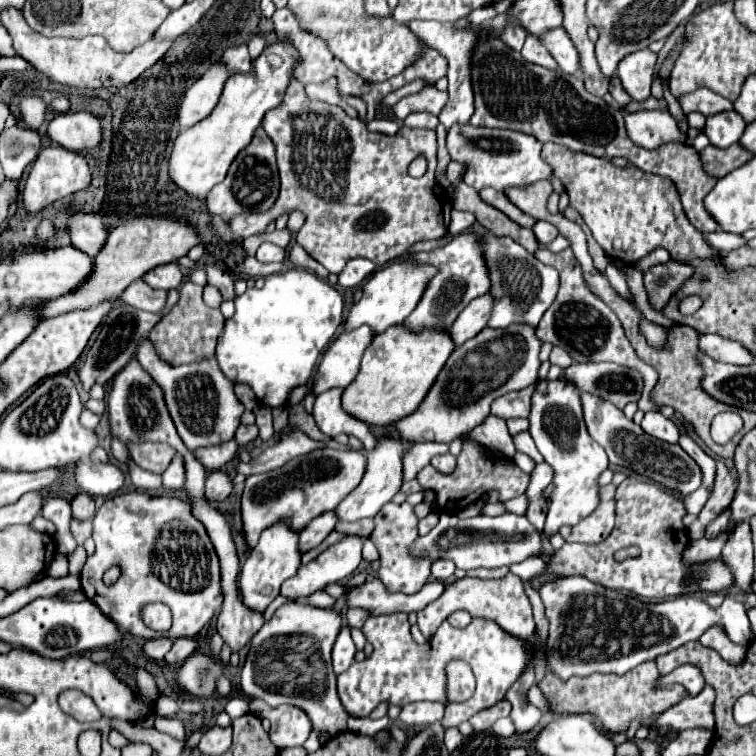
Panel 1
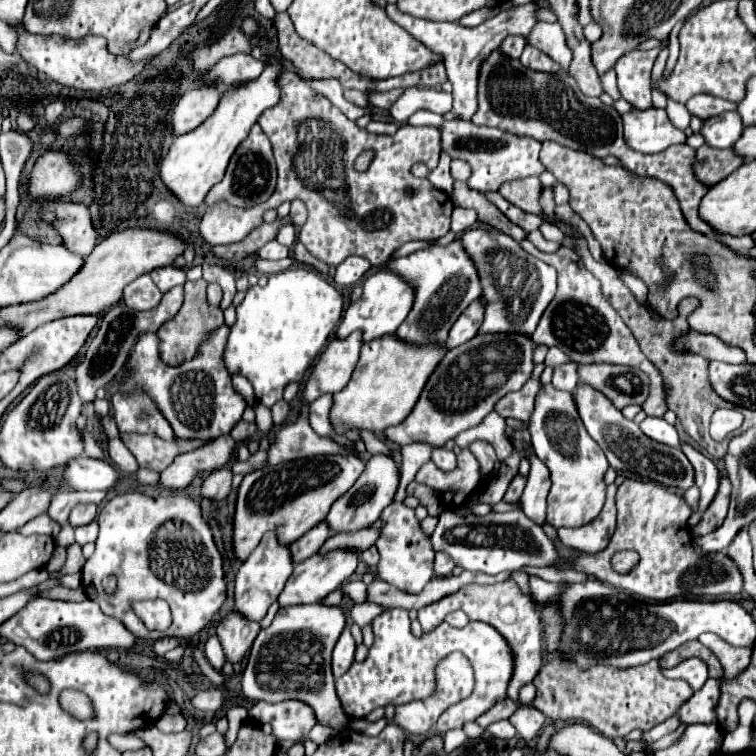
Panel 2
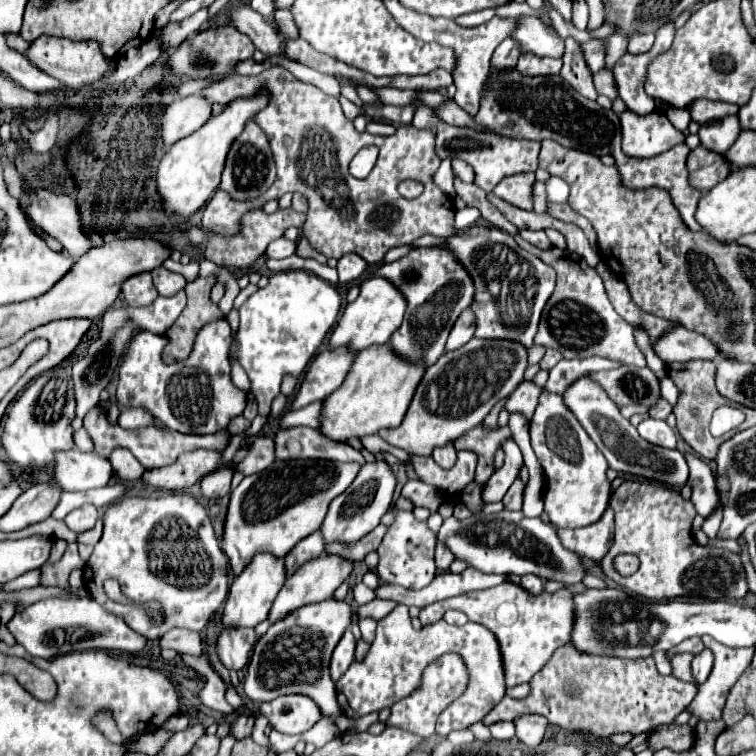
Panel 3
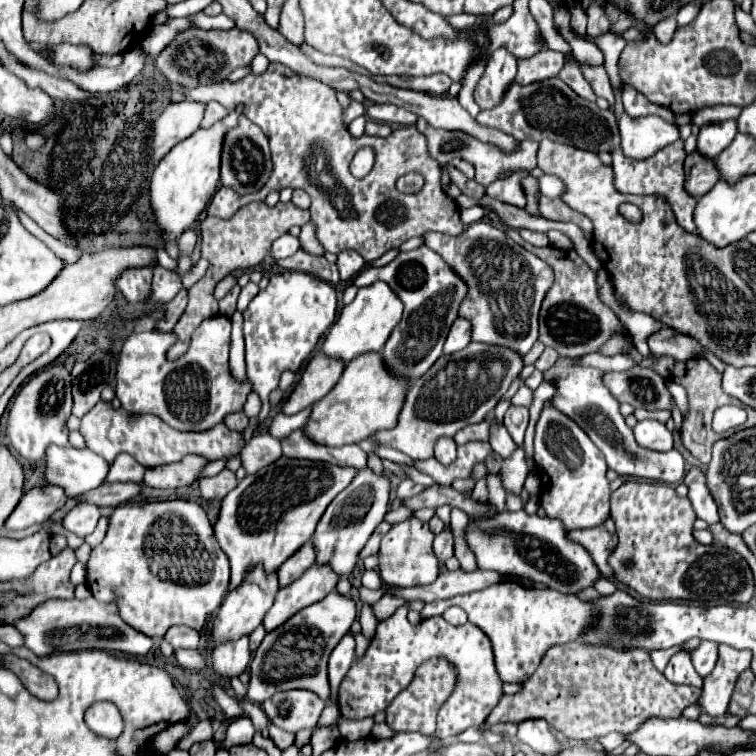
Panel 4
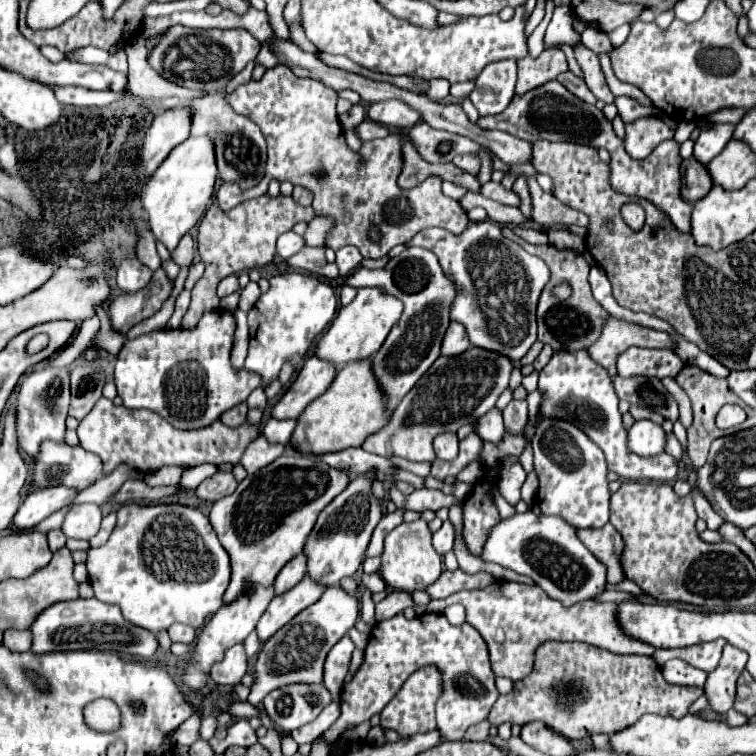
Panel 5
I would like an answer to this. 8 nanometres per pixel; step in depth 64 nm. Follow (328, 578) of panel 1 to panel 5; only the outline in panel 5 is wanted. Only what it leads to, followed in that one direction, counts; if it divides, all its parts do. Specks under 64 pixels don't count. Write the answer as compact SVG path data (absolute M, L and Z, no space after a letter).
M304 576L292 590L276 596L264 616L260 618L260 624L256 626L260 640L264 642L270 638L276 630L280 630L284 624L288 624L298 612L320 600L328 586L322 582L314 582L312 576Z

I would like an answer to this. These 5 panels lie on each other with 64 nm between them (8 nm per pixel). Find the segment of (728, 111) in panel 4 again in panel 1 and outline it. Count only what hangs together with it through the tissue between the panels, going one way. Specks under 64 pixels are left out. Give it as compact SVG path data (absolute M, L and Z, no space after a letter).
M699 88L695 92L678 96L678 104L686 114L688 112L702 112L704 116L712 116L712 114L732 108L730 100L724 100L720 94L707 88Z

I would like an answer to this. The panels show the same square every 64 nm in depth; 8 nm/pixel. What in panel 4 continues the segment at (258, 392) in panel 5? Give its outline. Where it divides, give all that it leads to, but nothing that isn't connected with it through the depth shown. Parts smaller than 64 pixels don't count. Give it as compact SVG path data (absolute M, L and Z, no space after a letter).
M250 392L248 394L248 402L246 402L246 406L244 406L244 414L248 416L248 418L252 418L252 416L256 416L260 412L260 398L254 394L254 392Z

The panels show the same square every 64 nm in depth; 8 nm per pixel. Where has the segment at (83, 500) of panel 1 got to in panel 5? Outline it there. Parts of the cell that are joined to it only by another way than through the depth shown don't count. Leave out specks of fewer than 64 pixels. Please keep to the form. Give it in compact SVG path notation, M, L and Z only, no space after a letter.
M78 504L66 514L62 532L68 538L90 540L98 532L100 520L102 520L102 512L98 504Z

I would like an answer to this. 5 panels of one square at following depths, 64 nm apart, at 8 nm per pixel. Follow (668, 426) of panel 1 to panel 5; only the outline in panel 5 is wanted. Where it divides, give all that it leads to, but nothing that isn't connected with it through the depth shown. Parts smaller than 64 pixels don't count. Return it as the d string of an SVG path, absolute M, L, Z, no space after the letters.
M638 420L628 430L628 446L638 456L656 456L666 448L666 432L652 420Z

